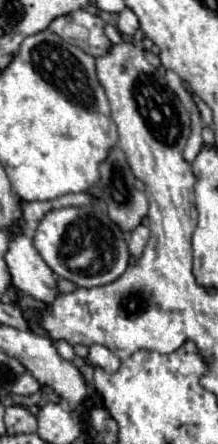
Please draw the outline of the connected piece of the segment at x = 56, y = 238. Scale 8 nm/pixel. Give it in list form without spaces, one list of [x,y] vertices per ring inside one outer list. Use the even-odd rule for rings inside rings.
[[[98,206],[48,210],[36,228],[34,248],[56,276],[82,288],[110,284],[124,274],[130,258],[126,234],[108,218],[104,208]]]

